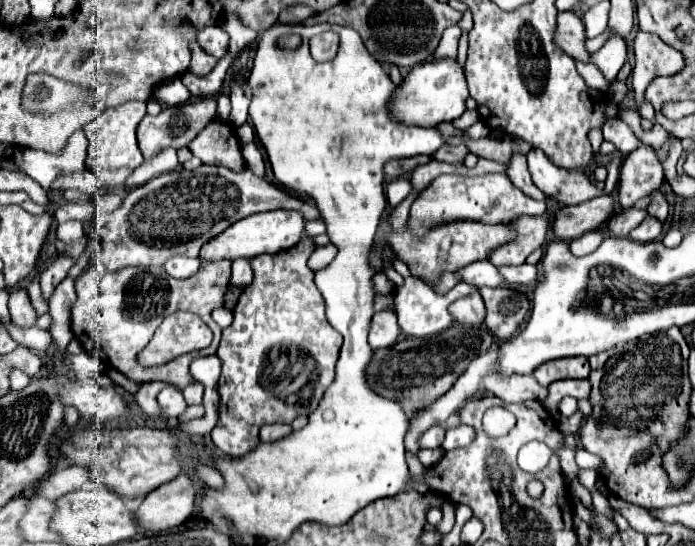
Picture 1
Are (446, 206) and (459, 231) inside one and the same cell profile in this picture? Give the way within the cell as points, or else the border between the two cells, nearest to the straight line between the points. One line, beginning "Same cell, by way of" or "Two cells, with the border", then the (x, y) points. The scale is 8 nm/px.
Two cells, with the border (417, 236), (422, 237), (432, 226), (442, 225), (444, 222), (462, 221), (463, 219), (498, 224)

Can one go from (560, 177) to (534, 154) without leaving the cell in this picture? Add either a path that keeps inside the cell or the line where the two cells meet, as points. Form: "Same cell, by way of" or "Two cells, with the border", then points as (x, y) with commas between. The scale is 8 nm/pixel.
Same cell, by way of (544, 166)

